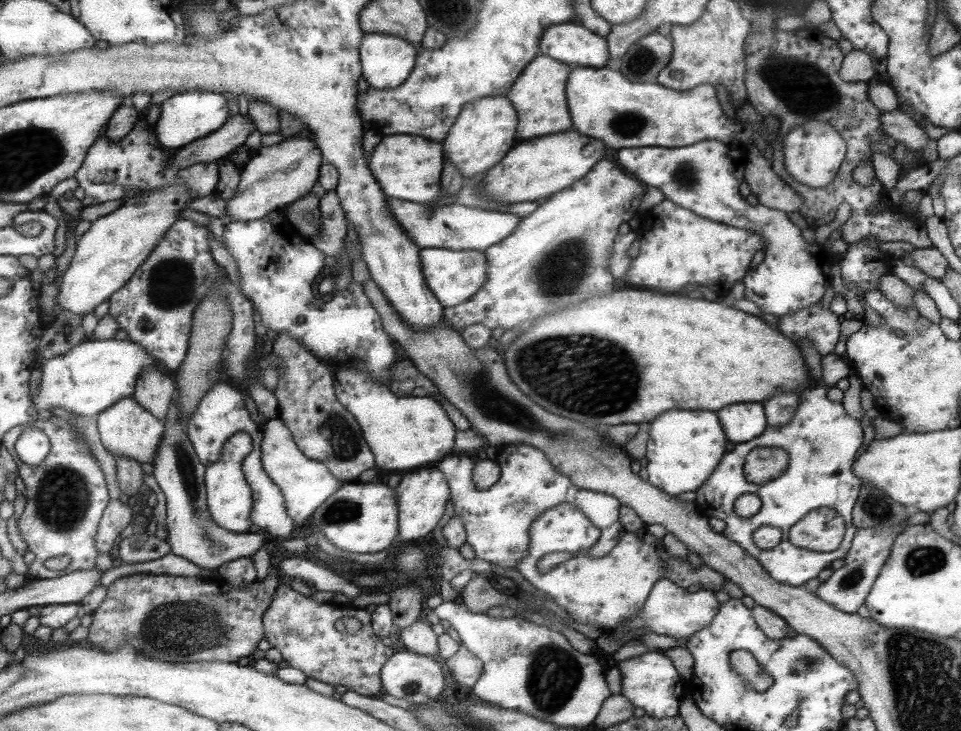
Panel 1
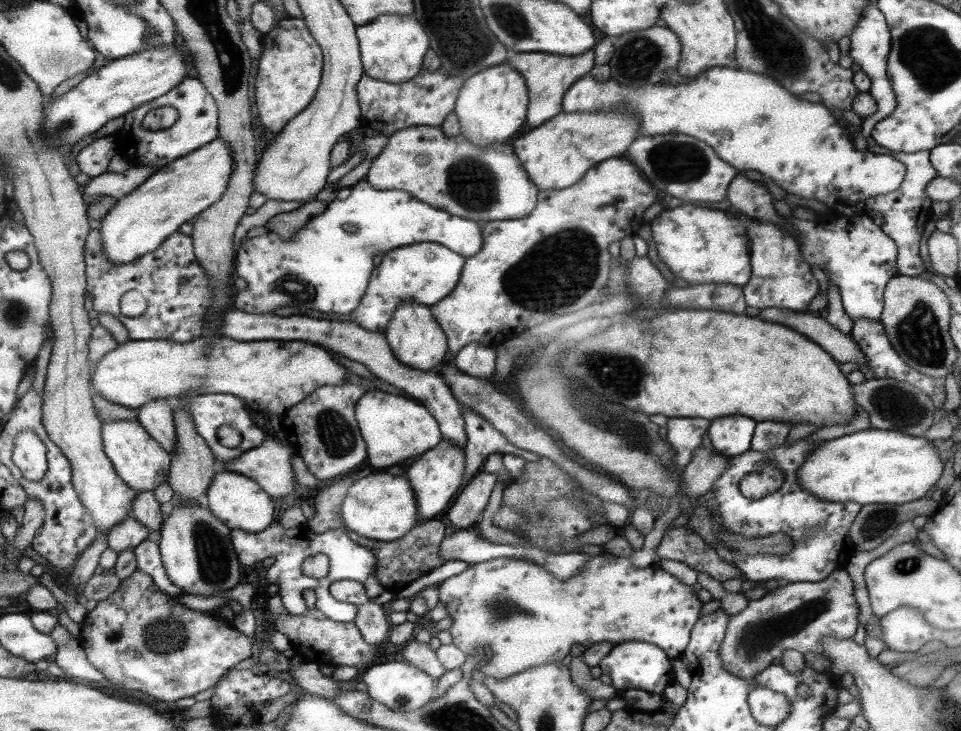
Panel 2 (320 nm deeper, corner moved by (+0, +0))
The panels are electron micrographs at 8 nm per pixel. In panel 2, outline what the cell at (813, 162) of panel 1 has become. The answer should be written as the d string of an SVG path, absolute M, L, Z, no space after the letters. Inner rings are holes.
M732 66L725 67L713 67L703 72L701 75L697 75L697 82L693 84L685 84L685 86L667 86L659 84L649 84L649 86L643 86L639 90L629 90L615 82L597 82L592 76L583 75L577 80L577 82L571 84L571 86L566 90L563 96L563 108L562 112L595 112L595 110L601 110L601 112L607 112L609 108L613 106L619 106L619 104L627 104L635 110L631 112L639 112L639 114L634 114L638 121L640 122L640 132L638 136L655 136L663 135L671 132L679 134L687 134L687 136L695 136L697 140L703 140L705 144L711 144L711 148L715 148L715 152L719 152L719 156L723 156L723 160L727 160L727 164L731 164L733 168L743 168L743 170L759 170L761 176L765 178L771 178L771 182L775 186L779 186L781 190L785 190L785 193L793 194L793 196L799 196L799 198L805 198L809 200L815 200L820 203L824 203L826 206L834 208L834 213L836 215L854 217L856 215L864 215L864 204L869 199L869 196L881 196L882 194L890 194L891 192L898 190L902 184L902 179L906 175L906 168L901 162L887 156L887 154L867 154L867 151L859 152L859 150L853 150L853 144L851 140L843 134L843 130L835 124L835 118L831 118L831 114L827 112L827 107L819 106L818 103L803 102L799 98L789 96L789 92L785 88L781 88L773 78L767 78L767 76L761 76L761 74L753 74L753 72L745 72L743 69L735 68Z

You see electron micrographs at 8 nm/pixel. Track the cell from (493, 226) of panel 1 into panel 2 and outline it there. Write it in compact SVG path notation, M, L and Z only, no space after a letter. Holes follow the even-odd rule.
M362 180L350 186L350 194L345 200L333 200L329 208L313 216L311 220L294 234L289 240L283 240L277 233L268 232L246 239L239 247L236 254L235 268L237 275L246 282L244 289L234 292L232 308L242 310L249 314L269 314L275 312L281 306L295 306L297 297L285 290L286 281L303 280L312 285L315 290L314 299L305 306L332 314L350 314L369 287L368 280L372 272L372 256L383 256L387 251L399 246L411 243L431 241L451 249L451 252L459 253L459 256L469 258L482 250L481 223L467 220L465 217L457 217L441 209L434 209L423 201L411 198L407 192L389 192L389 190L374 189L366 181ZM341 224L353 224L357 226L357 232L341 232Z

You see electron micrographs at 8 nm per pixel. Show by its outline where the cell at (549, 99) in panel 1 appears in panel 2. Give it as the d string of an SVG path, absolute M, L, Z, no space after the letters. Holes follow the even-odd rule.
M593 50L583 52L579 56L565 56L546 52L521 52L511 57L507 63L523 76L529 92L529 107L527 124L529 128L539 126L553 118L557 112L562 112L561 102L563 94L583 75L587 75L593 68Z

